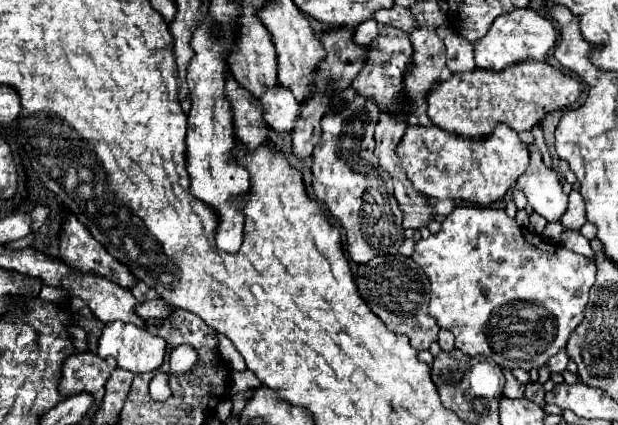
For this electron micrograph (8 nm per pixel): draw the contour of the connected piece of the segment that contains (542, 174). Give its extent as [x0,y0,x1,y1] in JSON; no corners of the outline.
[518,143,568,221]

